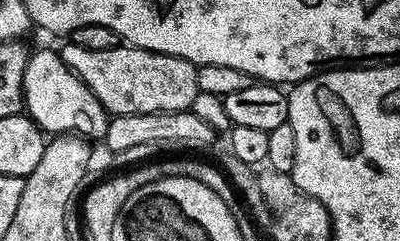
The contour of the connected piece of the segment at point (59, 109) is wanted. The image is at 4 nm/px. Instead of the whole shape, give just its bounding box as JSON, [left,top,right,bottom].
[22,49,108,139]

